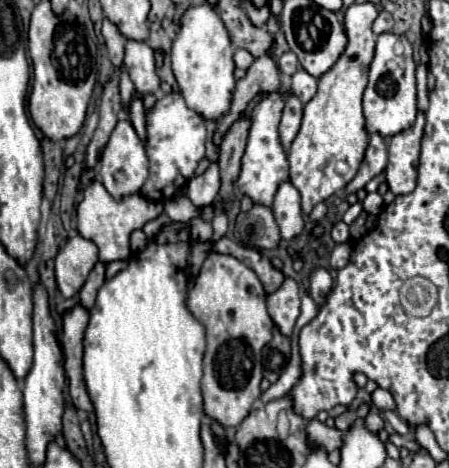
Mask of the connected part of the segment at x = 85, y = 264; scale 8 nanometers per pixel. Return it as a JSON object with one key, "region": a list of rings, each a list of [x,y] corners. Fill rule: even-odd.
{"region":[[[76,236],[56,256],[56,280],[64,298],[74,298],[94,264],[98,262],[98,248],[94,242]]]}

